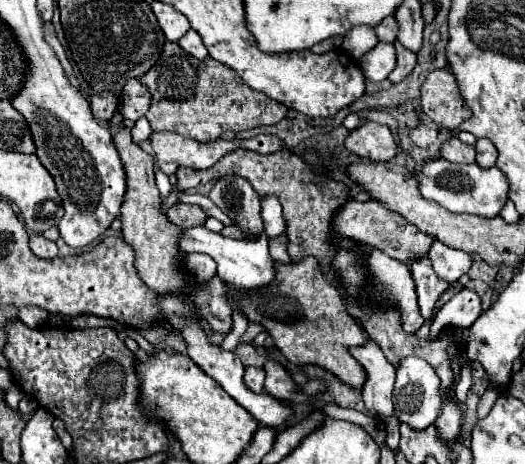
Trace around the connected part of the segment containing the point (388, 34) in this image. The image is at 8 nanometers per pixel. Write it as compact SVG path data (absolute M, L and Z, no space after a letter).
M385 17L385 21L375 25L375 35L379 37L379 41L393 43L395 35L397 35L397 23L395 23L395 19L393 17Z

